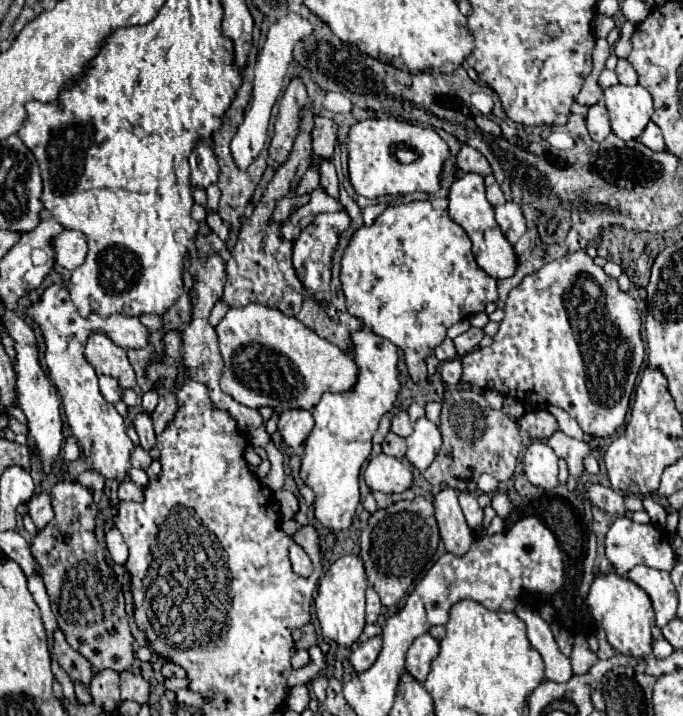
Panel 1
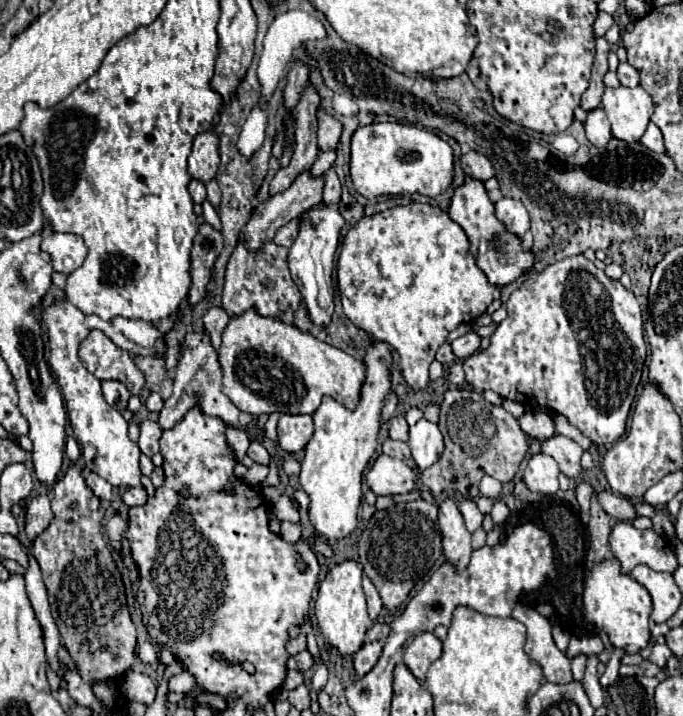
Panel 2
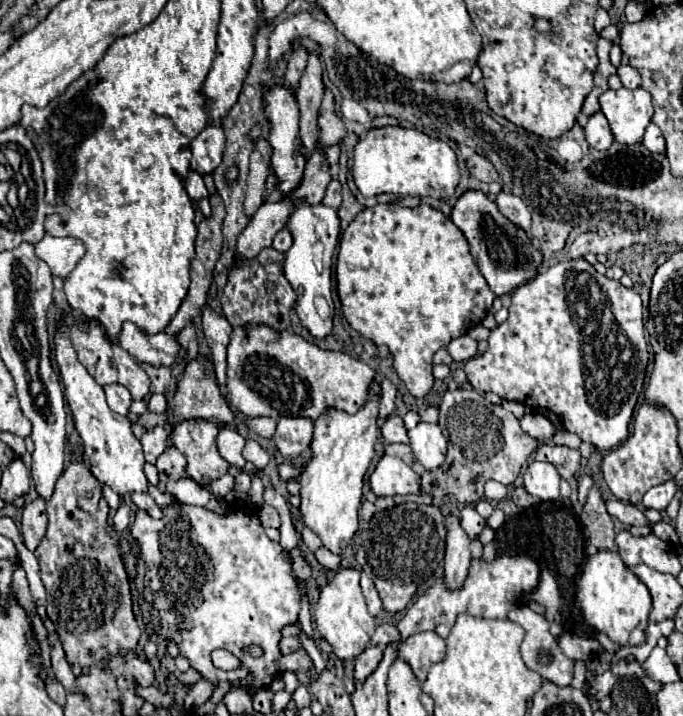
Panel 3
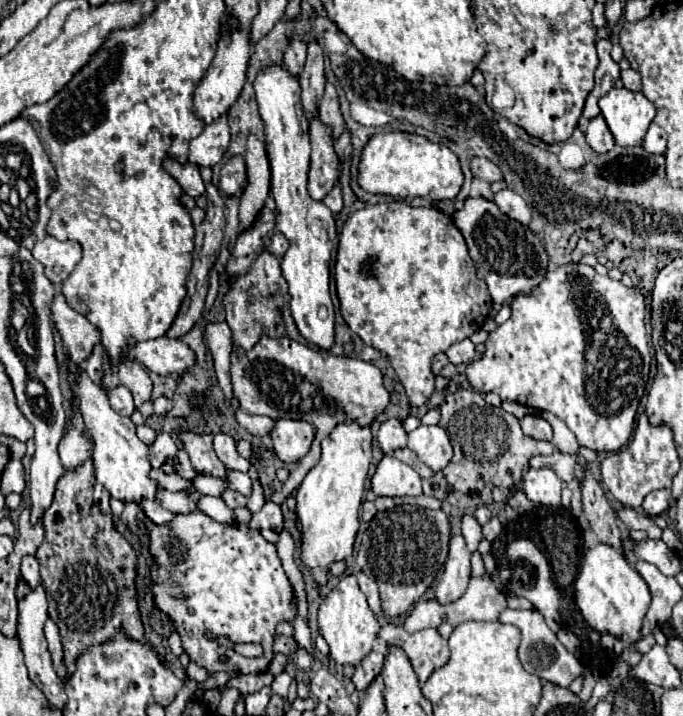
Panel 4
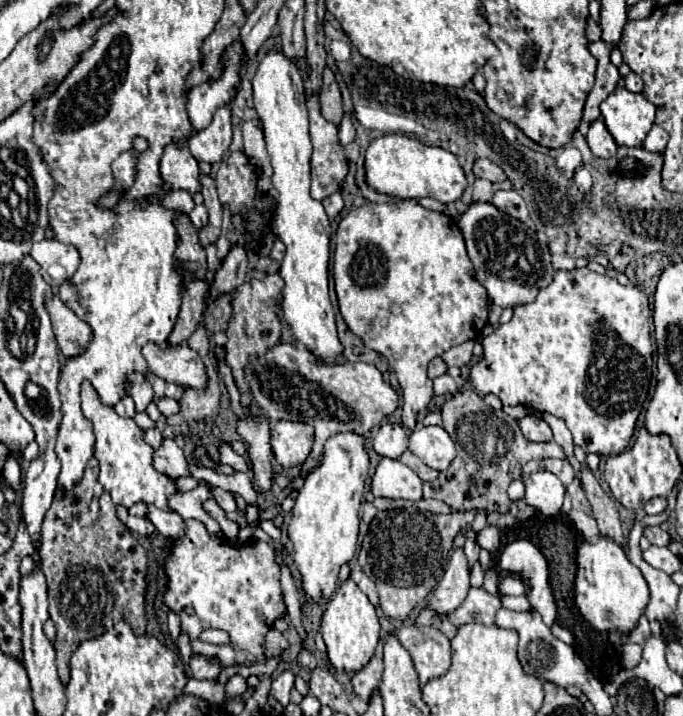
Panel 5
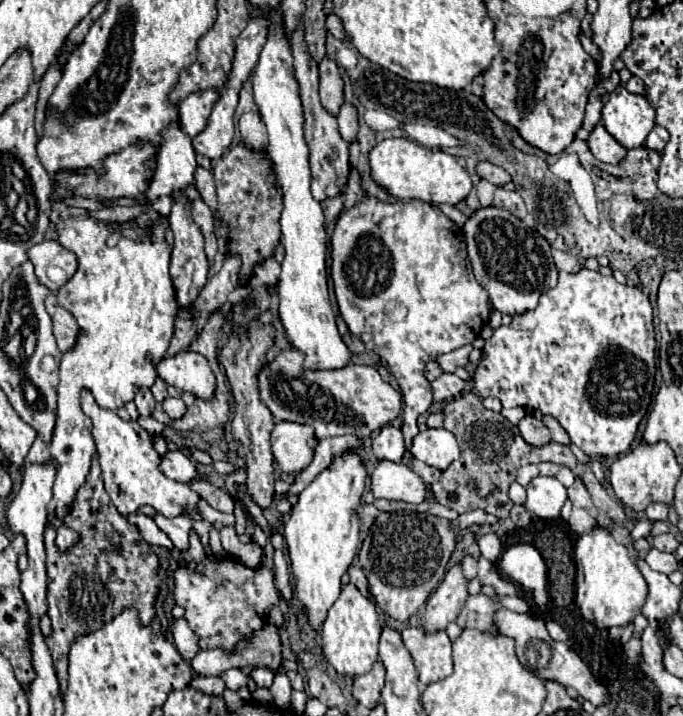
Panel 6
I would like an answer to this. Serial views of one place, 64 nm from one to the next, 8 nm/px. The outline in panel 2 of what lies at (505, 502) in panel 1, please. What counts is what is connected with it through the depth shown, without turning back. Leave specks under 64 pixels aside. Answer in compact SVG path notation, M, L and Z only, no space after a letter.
M496 498L494 500L494 508L492 508L492 518L494 518L494 524L502 524L506 518L508 518L508 514L510 514L510 510L508 510L508 506L500 500L500 498Z

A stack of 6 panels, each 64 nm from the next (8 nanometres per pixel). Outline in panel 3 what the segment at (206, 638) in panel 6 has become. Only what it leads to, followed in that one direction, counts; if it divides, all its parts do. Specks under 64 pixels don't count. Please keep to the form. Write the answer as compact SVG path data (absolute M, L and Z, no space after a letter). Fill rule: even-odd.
M174 502L162 508L162 518L158 520L152 518L146 510L136 510L130 524L130 534L138 544L140 558L146 562L144 600L154 622L154 632L160 636L160 640L164 638L168 642L174 642L180 654L190 662L190 666L214 686L230 682L240 686L240 690L248 694L256 694L258 690L268 688L278 676L276 660L282 656L280 630L288 624L298 622L302 594L296 580L304 582L308 588L314 572L314 568L306 562L302 550L294 548L292 552L286 552L278 542L270 540L262 528L258 510L248 504L230 506L226 514L216 514L202 506ZM250 646L258 646L262 650L262 656L250 656ZM216 648L236 654L242 666L232 672L216 668L210 660L210 654ZM248 674L252 674L252 684L244 686L242 682L248 678Z

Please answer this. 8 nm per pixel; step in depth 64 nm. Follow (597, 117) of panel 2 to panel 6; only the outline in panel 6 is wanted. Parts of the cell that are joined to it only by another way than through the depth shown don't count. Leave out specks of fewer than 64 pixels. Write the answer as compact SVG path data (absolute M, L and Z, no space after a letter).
M596 124L594 130L590 132L588 146L590 146L590 152L594 154L594 158L598 158L600 162L608 162L608 164L618 164L624 158L624 154L626 154L626 148L622 148L606 132L606 128L602 124Z

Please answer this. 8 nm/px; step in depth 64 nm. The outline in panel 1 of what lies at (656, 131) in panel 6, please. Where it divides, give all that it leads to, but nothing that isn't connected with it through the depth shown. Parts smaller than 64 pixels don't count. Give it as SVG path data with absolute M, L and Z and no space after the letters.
M648 122L648 126L644 128L642 136L638 138L642 144L646 144L650 150L664 150L664 140L662 140L662 132L654 122Z

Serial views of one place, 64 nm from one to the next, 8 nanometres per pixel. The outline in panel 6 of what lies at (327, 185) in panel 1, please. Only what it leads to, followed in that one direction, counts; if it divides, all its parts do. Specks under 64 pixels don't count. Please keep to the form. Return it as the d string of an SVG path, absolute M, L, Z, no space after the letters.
M334 196L334 198L326 198L326 200L322 200L320 204L322 204L322 208L324 208L324 216L326 216L326 222L328 222L328 224L330 224L330 222L334 222L334 220L338 218L340 210L342 210L342 200L340 200L340 196Z

